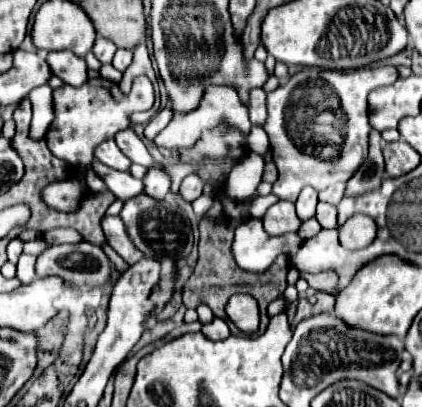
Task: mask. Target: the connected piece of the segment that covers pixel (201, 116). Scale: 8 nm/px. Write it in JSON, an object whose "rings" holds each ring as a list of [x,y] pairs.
{"rings":[[[207,86],[205,88],[205,94],[199,102],[199,108],[191,110],[191,112],[185,112],[185,114],[175,114],[169,122],[169,126],[165,130],[161,130],[157,136],[155,136],[155,144],[157,146],[163,146],[167,150],[187,150],[191,146],[195,146],[195,142],[201,138],[203,130],[211,130],[219,124],[227,124],[227,126],[233,126],[237,130],[241,130],[243,134],[249,134],[251,130],[251,120],[249,120],[249,110],[247,106],[239,100],[239,94],[233,86]]]}

